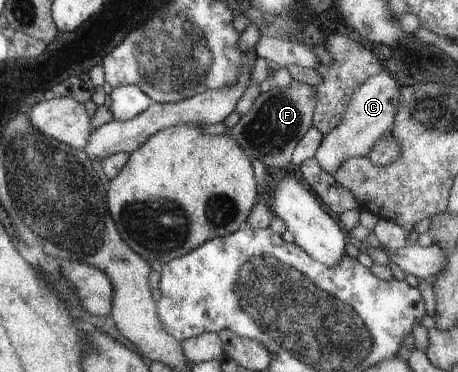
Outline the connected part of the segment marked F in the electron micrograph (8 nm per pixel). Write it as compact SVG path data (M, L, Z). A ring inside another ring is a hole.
M295 79L284 88L273 85L273 88L255 98L249 112L240 116L237 124L228 129L227 133L241 146L247 158L261 160L266 169L271 166L285 168L292 161L299 140L313 127L315 104L315 85L303 84Z

